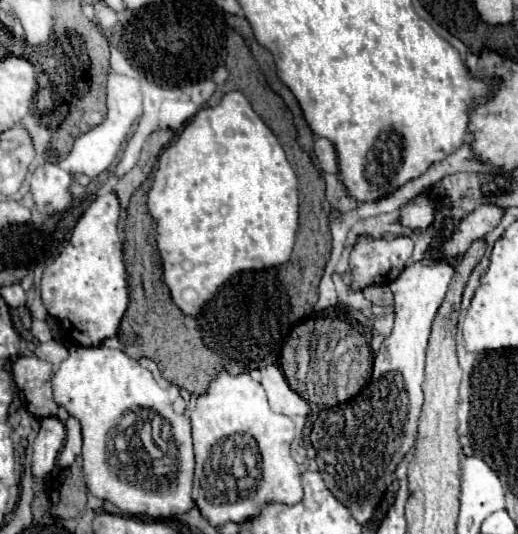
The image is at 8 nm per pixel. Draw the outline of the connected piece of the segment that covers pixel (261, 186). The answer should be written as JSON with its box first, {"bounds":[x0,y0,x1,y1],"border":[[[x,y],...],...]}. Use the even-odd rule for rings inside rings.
{"bounds":[148,91,298,317],"border":[[[240,91],[226,93],[216,107],[200,109],[196,117],[178,135],[178,139],[160,153],[158,171],[148,195],[174,195],[182,199],[182,201],[178,199],[176,207],[148,207],[148,211],[156,221],[156,241],[164,267],[164,285],[168,287],[174,305],[186,317],[196,317],[204,309],[204,305],[218,293],[218,289],[222,289],[226,281],[236,273],[278,267],[290,259],[298,225],[296,173],[290,167],[284,149],[280,147],[270,127],[260,119],[260,115],[252,109],[250,101]],[[194,173],[196,175],[216,173],[216,181],[206,181],[216,183],[216,189],[210,191],[210,197],[214,195],[216,199],[214,203],[208,197],[200,199],[198,187],[196,189],[184,187],[186,181],[194,183],[194,179],[200,179]]]}

